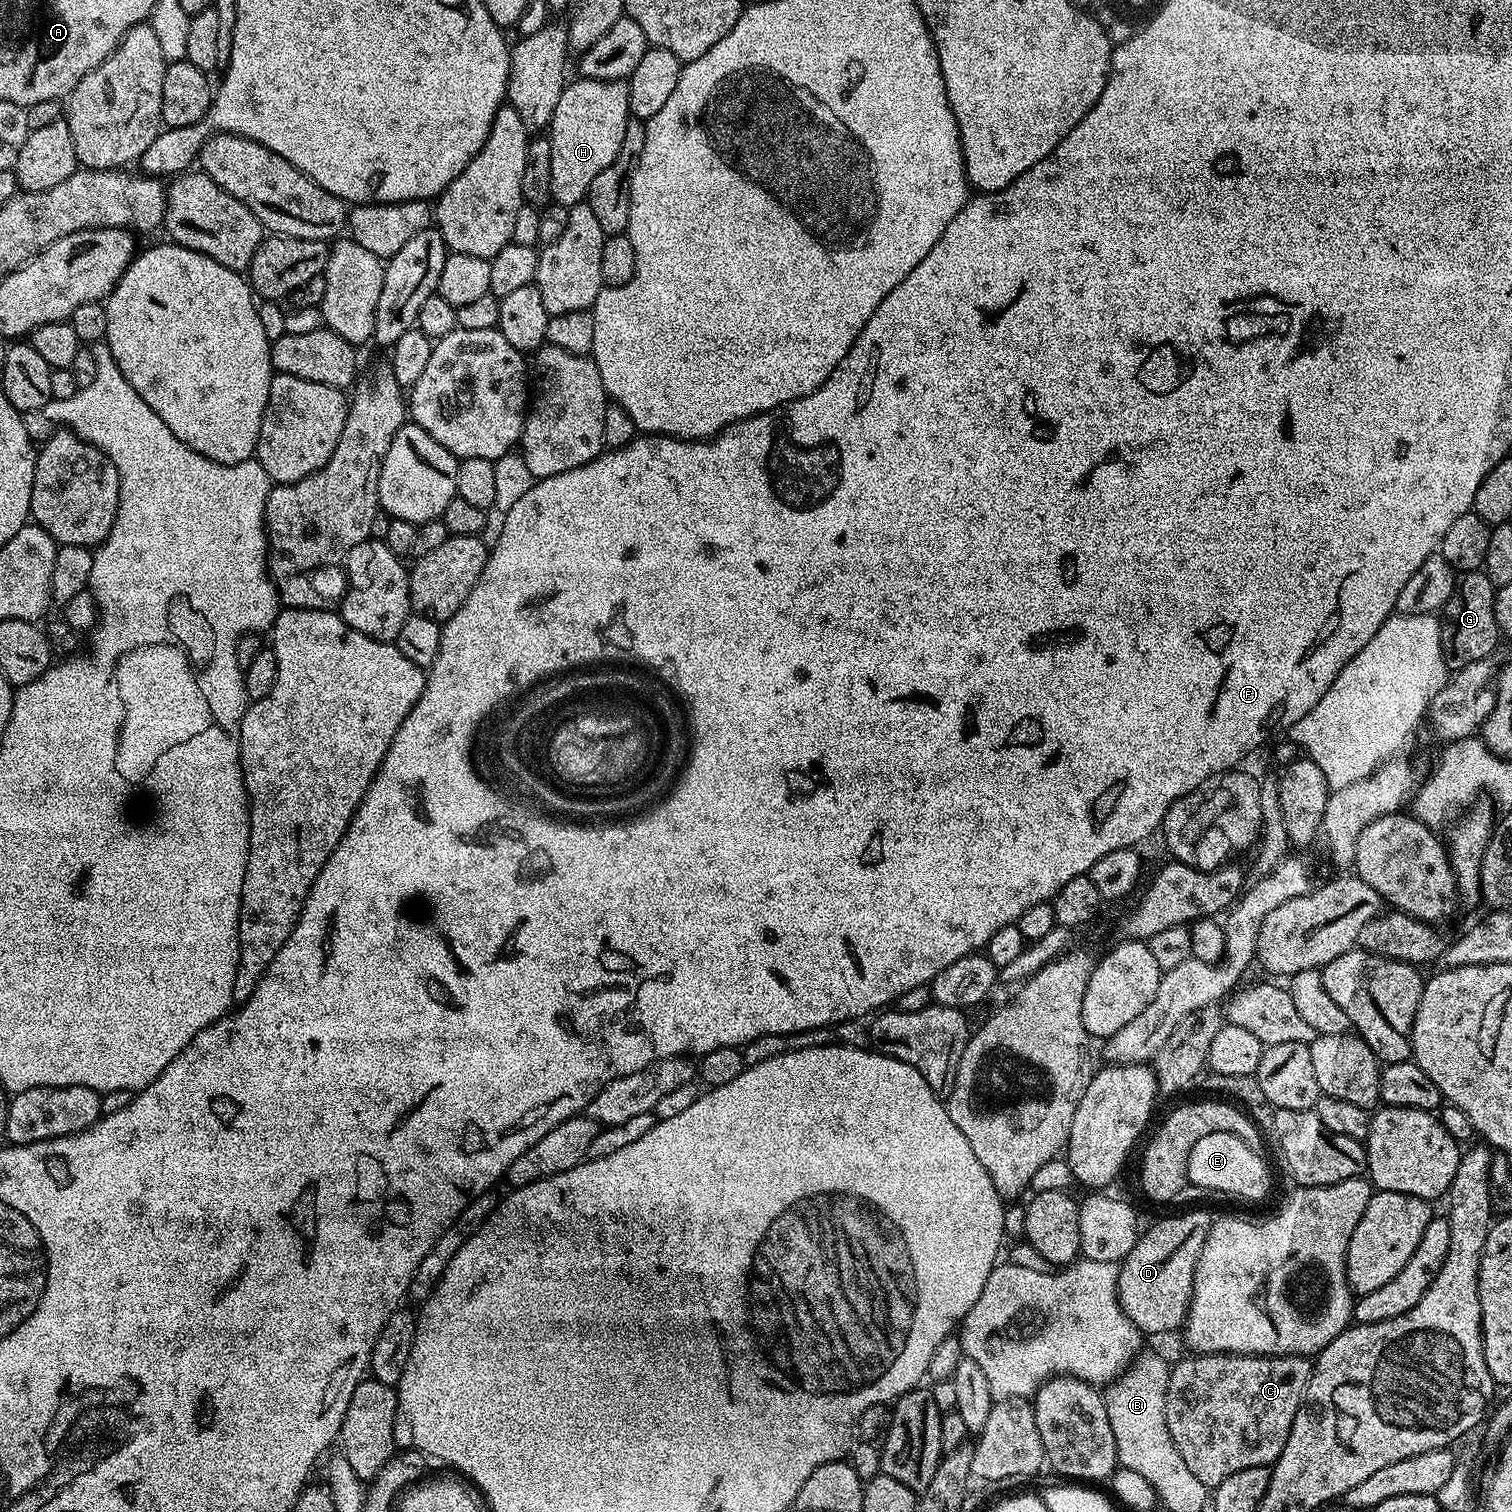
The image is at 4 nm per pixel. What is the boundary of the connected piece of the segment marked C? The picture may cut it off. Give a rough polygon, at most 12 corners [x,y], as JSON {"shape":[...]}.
{"shape":[[1192,1354],[1166,1424],[1195,1478],[1268,1468],[1307,1356]]}

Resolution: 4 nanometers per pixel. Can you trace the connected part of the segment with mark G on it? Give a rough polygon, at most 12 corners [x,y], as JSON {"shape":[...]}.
{"shape":[[1463,573],[1440,620],[1449,669],[1493,655],[1496,585]]}

